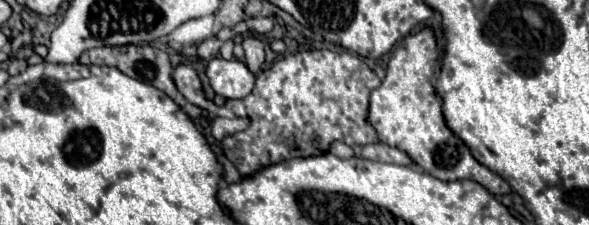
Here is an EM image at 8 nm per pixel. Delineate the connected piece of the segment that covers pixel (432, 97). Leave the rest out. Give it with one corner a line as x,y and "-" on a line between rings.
424,28
416,34
408,34
398,48
394,50
386,78
382,80
380,88
376,88
370,96
370,122
378,132
380,142
404,150
414,164
426,170
430,176
440,180
474,180
482,184
494,196
504,196
512,192
510,184
492,172
490,168
482,166
470,152
470,148
446,126
442,114
442,100
436,94
428,74
434,72
436,60
440,56
440,48
432,28

